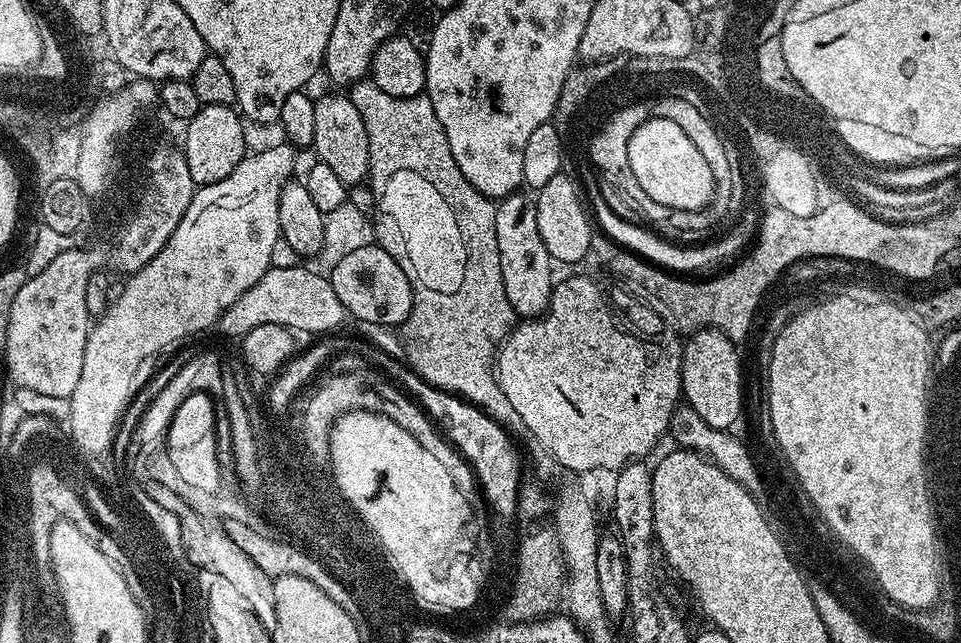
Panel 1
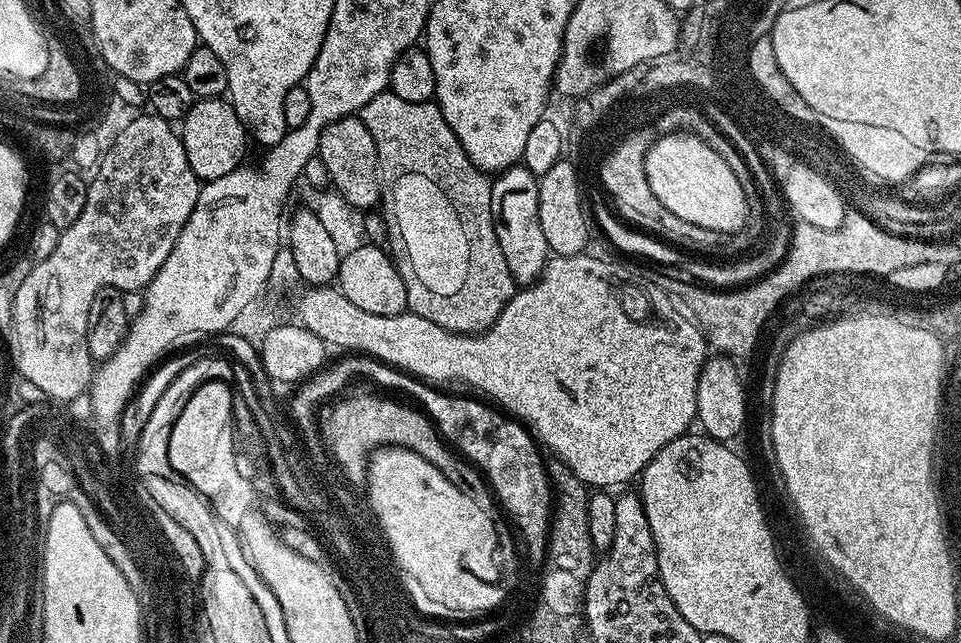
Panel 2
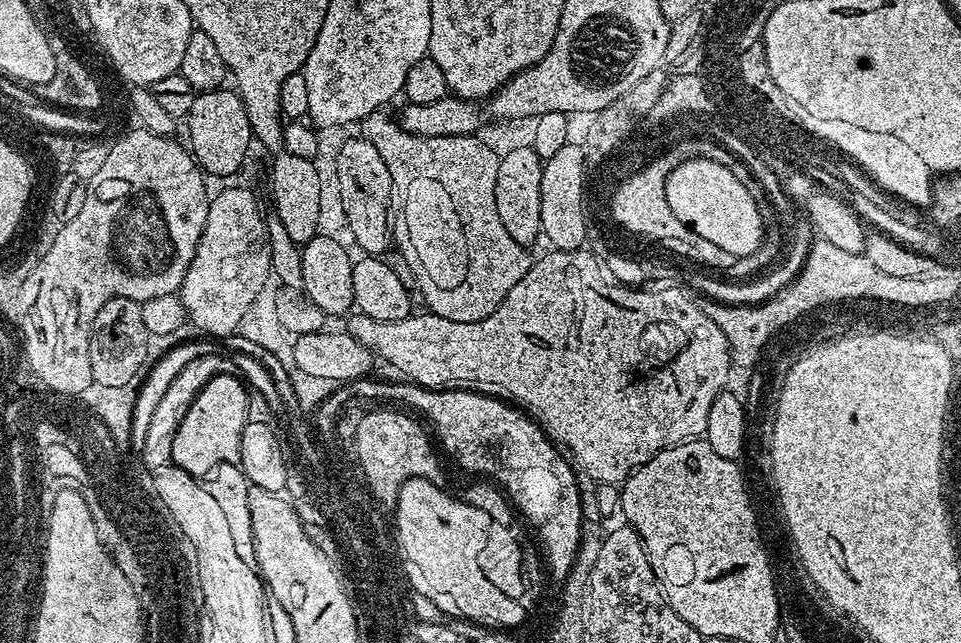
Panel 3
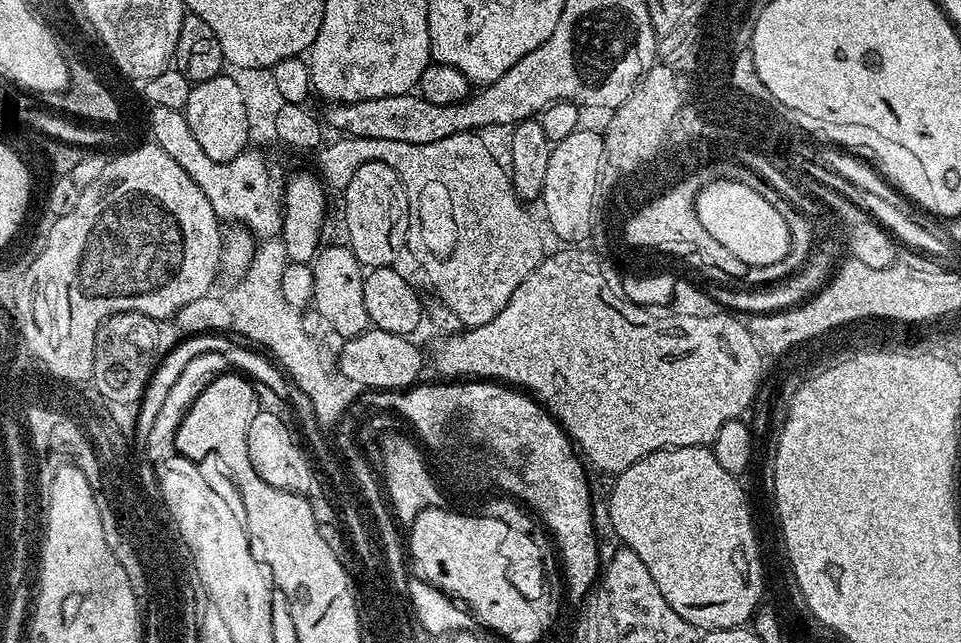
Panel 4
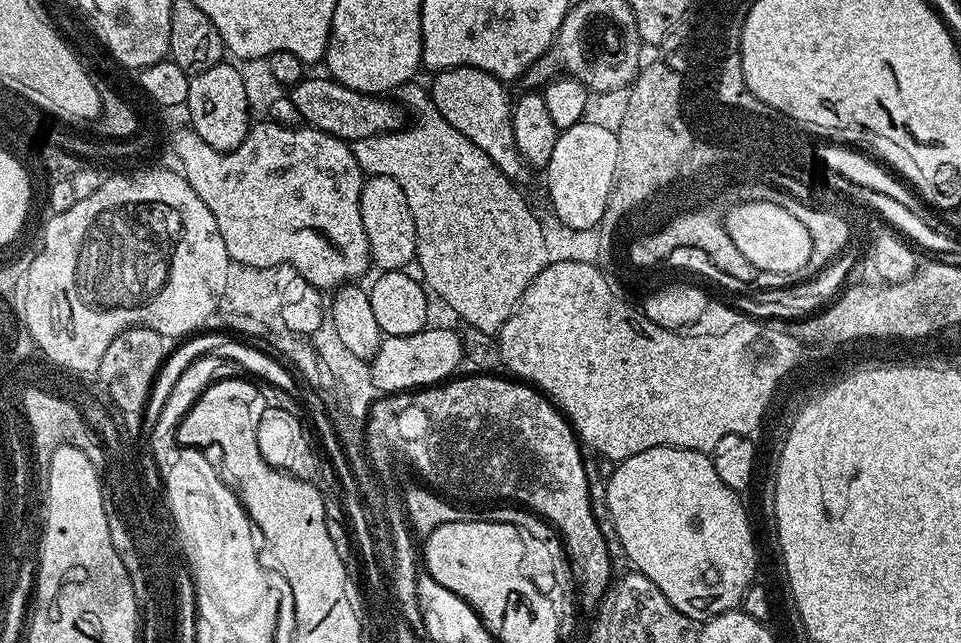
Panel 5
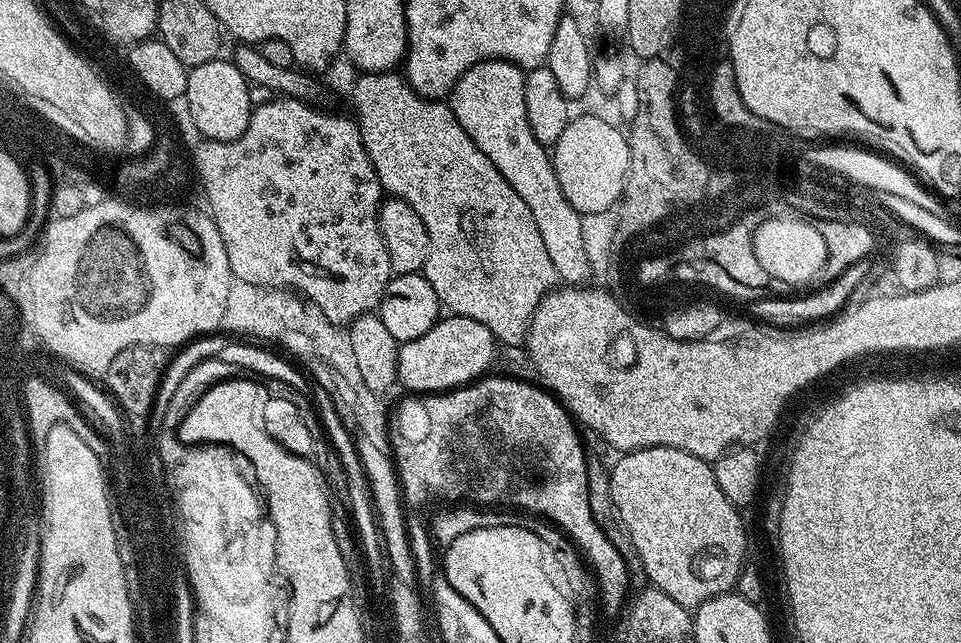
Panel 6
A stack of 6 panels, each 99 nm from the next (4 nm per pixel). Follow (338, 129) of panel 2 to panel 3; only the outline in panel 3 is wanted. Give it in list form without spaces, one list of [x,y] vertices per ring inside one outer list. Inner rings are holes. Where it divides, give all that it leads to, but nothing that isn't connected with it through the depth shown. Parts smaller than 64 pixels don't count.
[[[351,138],[342,144],[337,152],[337,172],[339,189],[342,192],[342,207],[351,239],[364,254],[384,254],[390,244],[390,224],[388,228],[388,207],[393,207],[394,190],[390,170],[382,162],[382,154],[369,140]]]

